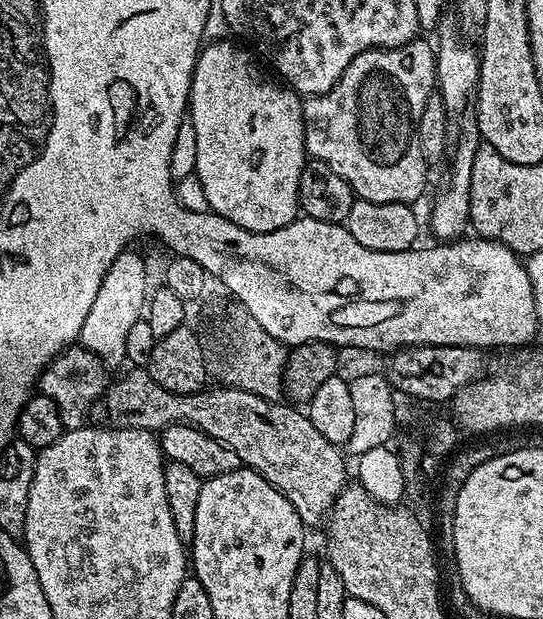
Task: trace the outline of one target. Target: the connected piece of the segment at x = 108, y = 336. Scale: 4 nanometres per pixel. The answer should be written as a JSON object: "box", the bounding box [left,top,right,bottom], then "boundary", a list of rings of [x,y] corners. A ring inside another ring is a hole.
{"box":[79,250,150,366],"boundary":[[[125,250],[122,254],[118,254],[118,258],[114,258],[110,270],[106,270],[106,274],[102,278],[102,286],[98,286],[98,294],[95,295],[94,302],[90,305],[90,312],[86,314],[86,322],[82,322],[79,343],[83,347],[89,348],[106,366],[125,363],[126,337],[134,326],[134,322],[138,322],[145,315],[150,295],[148,268],[144,265],[143,258],[132,251]]]}

